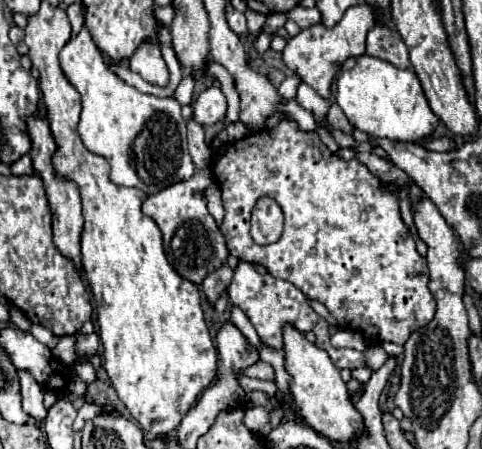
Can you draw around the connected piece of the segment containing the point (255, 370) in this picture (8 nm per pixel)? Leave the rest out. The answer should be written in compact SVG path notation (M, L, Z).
M256 362L256 366L252 366L252 368L248 368L246 372L244 372L248 378L258 378L258 380L274 380L276 378L276 372L274 372L274 368L268 364L268 362Z

